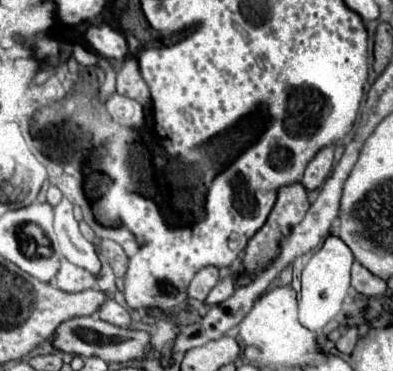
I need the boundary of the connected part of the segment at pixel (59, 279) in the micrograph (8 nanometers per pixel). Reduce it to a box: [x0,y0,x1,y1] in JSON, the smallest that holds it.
[55,261,97,293]

